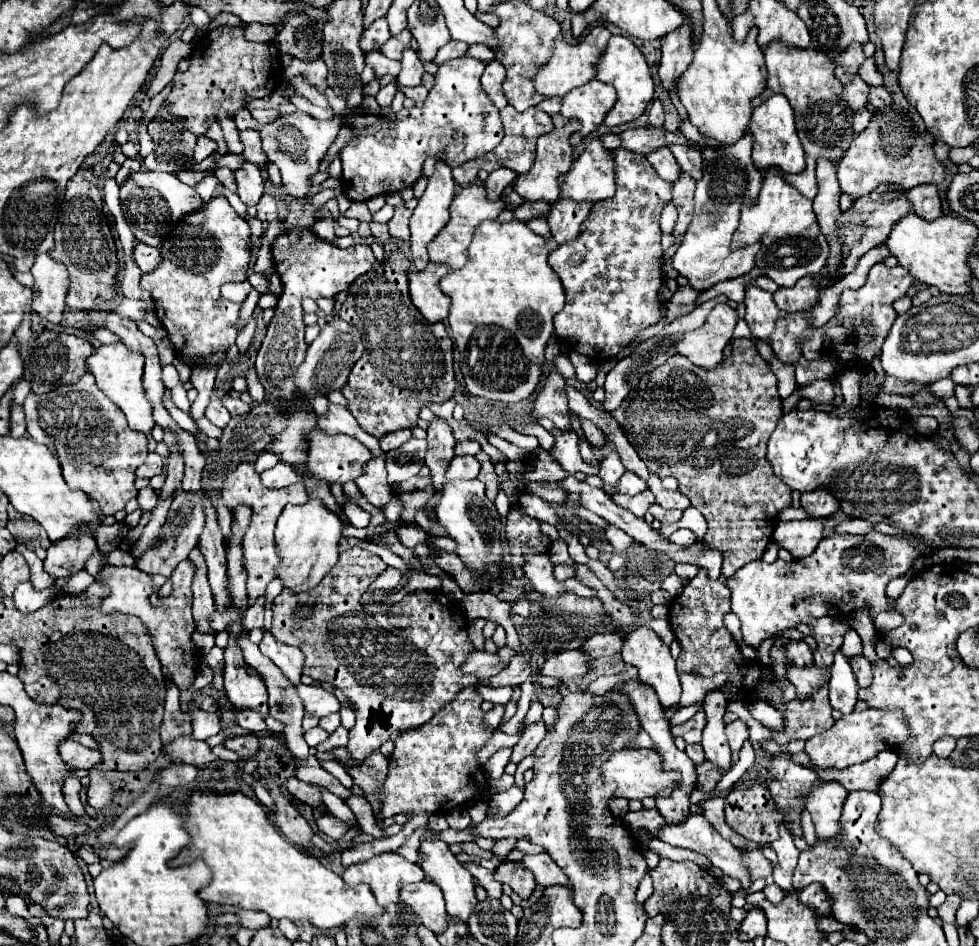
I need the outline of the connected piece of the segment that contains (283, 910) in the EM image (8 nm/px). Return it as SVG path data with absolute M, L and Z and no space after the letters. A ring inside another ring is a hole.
M194 792L190 796L186 830L192 836L192 844L184 848L184 858L180 858L180 864L190 864L198 858L206 862L206 866L212 872L212 881L208 887L199 892L199 897L207 903L232 904L248 910L266 912L274 920L280 918L286 918L290 922L308 920L320 930L342 926L352 918L366 918L368 926L374 926L376 918L384 914L384 908L378 906L372 890L366 884L360 884L358 888L346 886L342 878L334 874L330 868L326 868L318 858L306 854L298 846L292 846L286 840L286 836L278 832L266 818L262 804L240 792L222 796L210 792Z

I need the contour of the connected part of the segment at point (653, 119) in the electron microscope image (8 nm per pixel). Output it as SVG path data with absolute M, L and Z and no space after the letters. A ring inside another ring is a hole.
M654 104L648 110L648 126L662 126L664 124L664 110L660 104Z

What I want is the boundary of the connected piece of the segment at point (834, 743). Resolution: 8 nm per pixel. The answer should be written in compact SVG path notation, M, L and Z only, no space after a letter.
M864 710L842 716L828 732L816 734L810 740L806 740L806 754L816 768L844 770L856 762L872 758L880 750L890 748L894 750L894 746L898 746L898 742L904 740L906 740L906 718L902 718L902 714L882 714L878 710Z

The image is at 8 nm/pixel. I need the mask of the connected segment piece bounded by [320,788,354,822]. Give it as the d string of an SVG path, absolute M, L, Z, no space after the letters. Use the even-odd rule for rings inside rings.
M320 788L322 790L322 800L324 800L324 806L330 814L334 814L336 818L344 818L344 822L352 822L354 820L354 814L352 810L346 806L346 802L338 796L334 796L330 790L326 788Z

